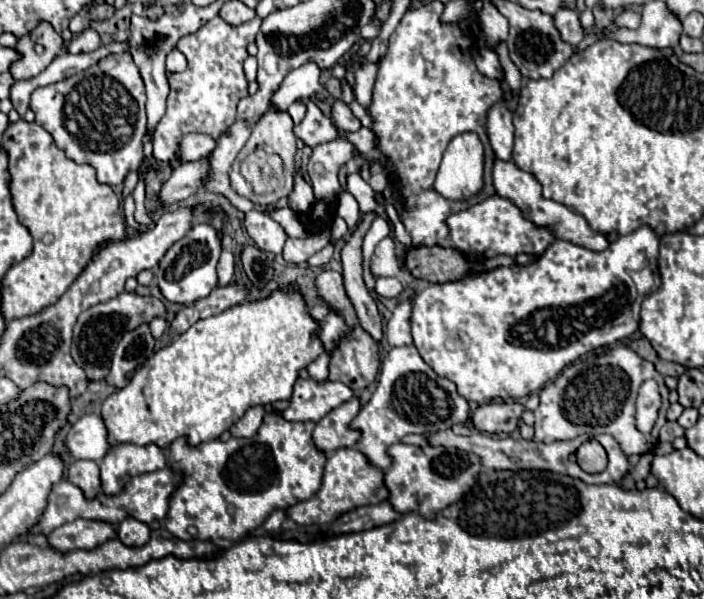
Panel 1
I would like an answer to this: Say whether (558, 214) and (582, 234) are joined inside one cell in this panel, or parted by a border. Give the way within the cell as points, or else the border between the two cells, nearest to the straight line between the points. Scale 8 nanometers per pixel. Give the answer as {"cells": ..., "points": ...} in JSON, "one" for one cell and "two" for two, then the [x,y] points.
{"cells":"one","points":[[576,219]]}

